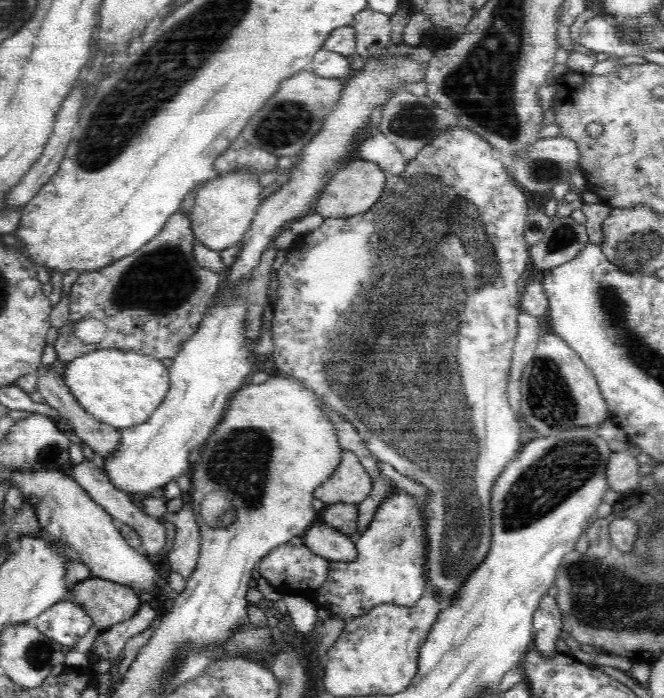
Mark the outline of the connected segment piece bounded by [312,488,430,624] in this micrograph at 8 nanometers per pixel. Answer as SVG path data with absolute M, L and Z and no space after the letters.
M396 488L390 498L382 498L373 515L368 528L355 539L357 556L352 561L330 561L327 579L322 586L312 594L316 606L324 604L329 611L329 616L340 618L344 624L353 617L359 617L382 603L395 605L413 605L428 590L430 583L430 566L427 564L427 555L430 551L430 541L427 540L427 523L430 517L424 520L422 512L424 502L414 500L404 490Z

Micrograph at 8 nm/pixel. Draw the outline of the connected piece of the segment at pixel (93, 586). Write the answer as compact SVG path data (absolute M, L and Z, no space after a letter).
M96 577L70 587L66 599L74 599L77 605L87 609L98 632L132 618L142 603L132 587Z

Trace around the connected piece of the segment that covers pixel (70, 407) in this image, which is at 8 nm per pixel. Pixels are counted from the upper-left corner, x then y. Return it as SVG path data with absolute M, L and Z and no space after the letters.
M41 367L37 370L38 384L37 391L46 400L46 404L56 408L62 419L71 426L71 430L78 435L84 443L86 443L94 452L98 452L103 458L108 458L114 454L114 450L118 448L120 444L120 429L113 427L111 424L102 423L95 416L89 414L82 408L74 395L69 391L68 386L63 381L62 377L58 375L58 372L54 367Z

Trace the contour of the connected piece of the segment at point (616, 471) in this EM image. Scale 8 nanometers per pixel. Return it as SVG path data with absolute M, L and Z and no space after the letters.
M629 452L613 453L605 470L609 489L622 494L630 490L636 491L639 467L636 458Z

